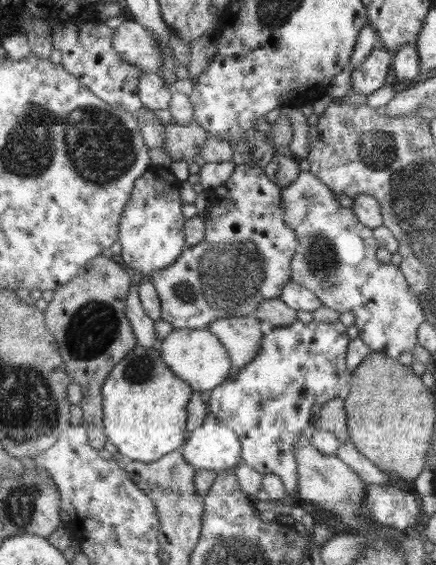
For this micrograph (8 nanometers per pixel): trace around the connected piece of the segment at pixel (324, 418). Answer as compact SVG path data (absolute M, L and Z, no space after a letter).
M341 394L321 404L318 419L313 424L316 429L334 434L340 445L349 441L346 431L346 414L343 410L344 400L344 395Z

